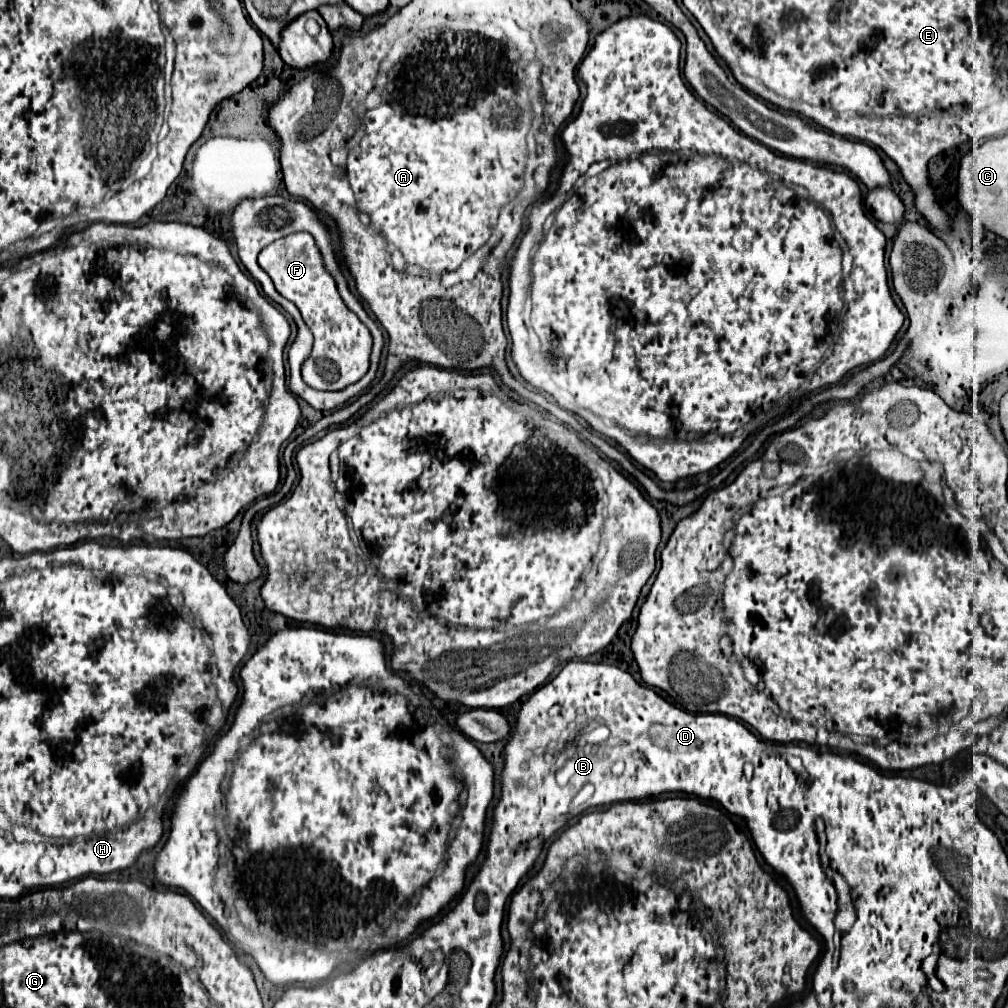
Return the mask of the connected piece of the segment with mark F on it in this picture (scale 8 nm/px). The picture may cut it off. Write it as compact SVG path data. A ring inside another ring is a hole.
M294 233L270 243L260 251L258 263L274 281L276 291L298 307L304 323L314 335L312 353L302 365L302 379L320 391L340 391L346 385L356 383L368 371L372 335L340 299L336 283L324 269L322 255L312 235Z

